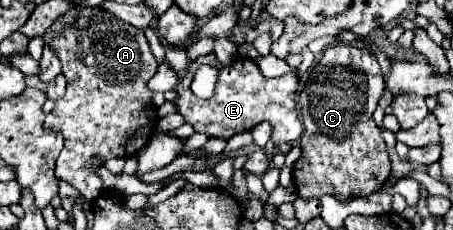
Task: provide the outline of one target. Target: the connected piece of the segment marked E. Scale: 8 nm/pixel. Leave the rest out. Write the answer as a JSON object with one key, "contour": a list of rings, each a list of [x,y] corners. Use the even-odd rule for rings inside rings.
{"contour":[[[208,53],[204,57],[198,57],[188,67],[188,73],[182,77],[182,81],[176,85],[178,97],[174,99],[174,105],[176,105],[178,113],[184,117],[184,121],[190,123],[196,133],[204,133],[206,137],[230,139],[236,133],[250,131],[254,125],[258,125],[262,121],[270,121],[270,125],[272,125],[270,139],[276,145],[294,143],[302,135],[302,123],[296,113],[296,87],[298,87],[298,77],[282,75],[276,79],[268,79],[262,75],[256,61],[250,57],[236,55],[230,65],[220,65],[216,55]],[[200,65],[210,65],[210,67],[218,69],[216,91],[210,99],[198,99],[190,89],[194,73],[198,71]]]}

